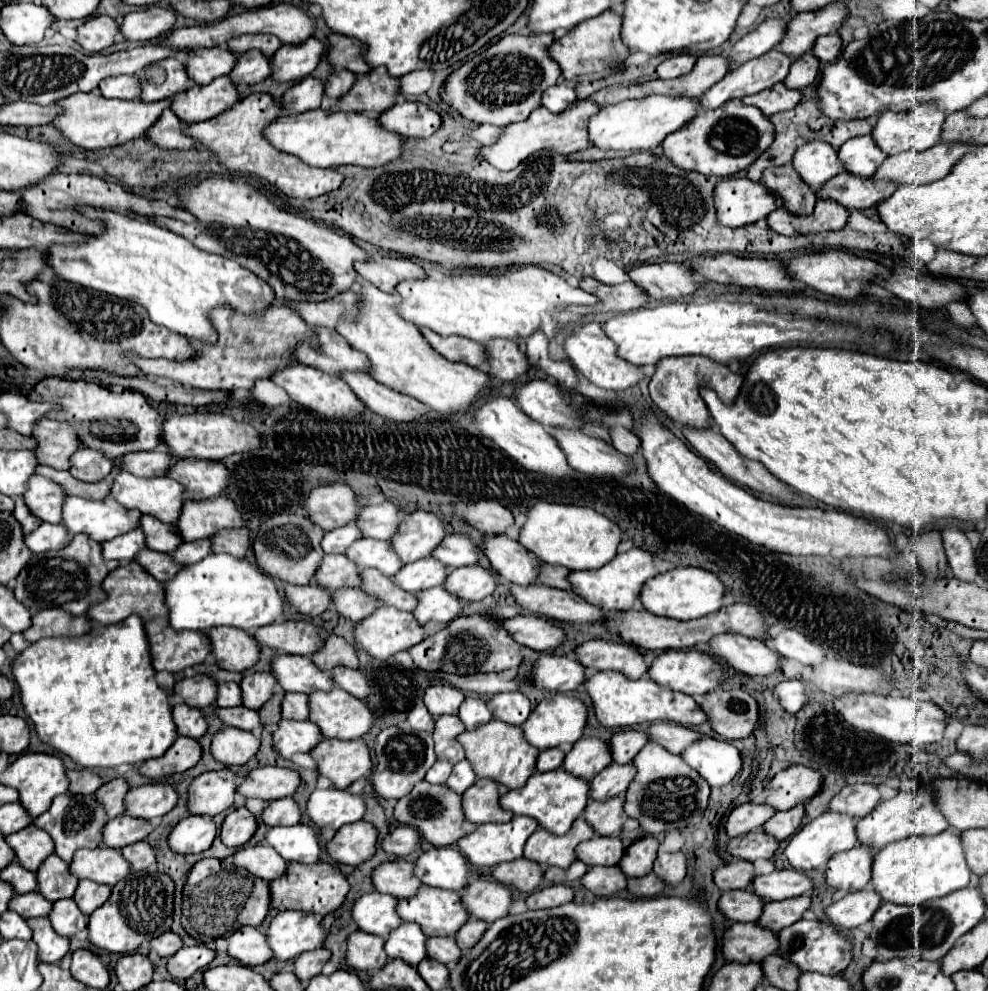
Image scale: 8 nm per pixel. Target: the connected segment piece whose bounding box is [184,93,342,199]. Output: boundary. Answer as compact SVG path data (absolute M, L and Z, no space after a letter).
M254 93L254 95L248 95L246 99L234 103L230 109L226 109L218 117L188 125L184 133L188 137L192 137L194 141L198 141L200 147L212 151L224 169L234 171L234 173L254 173L254 175L266 179L270 185L274 185L286 197L314 199L328 191L338 189L342 185L340 173L336 173L332 169L308 167L306 163L298 161L298 157L280 153L278 149L268 145L262 131L280 113L282 113L282 107L278 105L278 101L274 101L266 93Z

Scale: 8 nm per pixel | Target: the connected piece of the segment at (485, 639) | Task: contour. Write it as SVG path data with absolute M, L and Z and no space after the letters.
M480 615L458 617L442 631L426 637L426 641L408 649L414 665L424 671L438 671L444 669L454 675L470 675L470 673L490 673L490 671L504 671L516 669L522 663L520 655L522 645L518 645L510 633L506 633L498 621L484 621Z

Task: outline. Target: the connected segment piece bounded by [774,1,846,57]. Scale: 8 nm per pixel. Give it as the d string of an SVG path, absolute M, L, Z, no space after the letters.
M842 1L832 3L818 11L798 13L790 19L782 41L774 45L774 49L780 53L786 53L788 57L800 57L802 53L812 49L814 41L820 35L838 31L842 17L846 17L846 5Z

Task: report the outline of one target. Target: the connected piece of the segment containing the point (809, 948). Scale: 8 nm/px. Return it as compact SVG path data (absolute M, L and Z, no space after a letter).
M796 921L792 925L788 925L788 929L782 929L778 933L778 955L786 957L788 961L792 961L794 965L798 965L798 969L804 971L818 971L824 975L838 975L842 973L848 963L852 961L852 945L850 941L840 935L830 923L824 921Z

